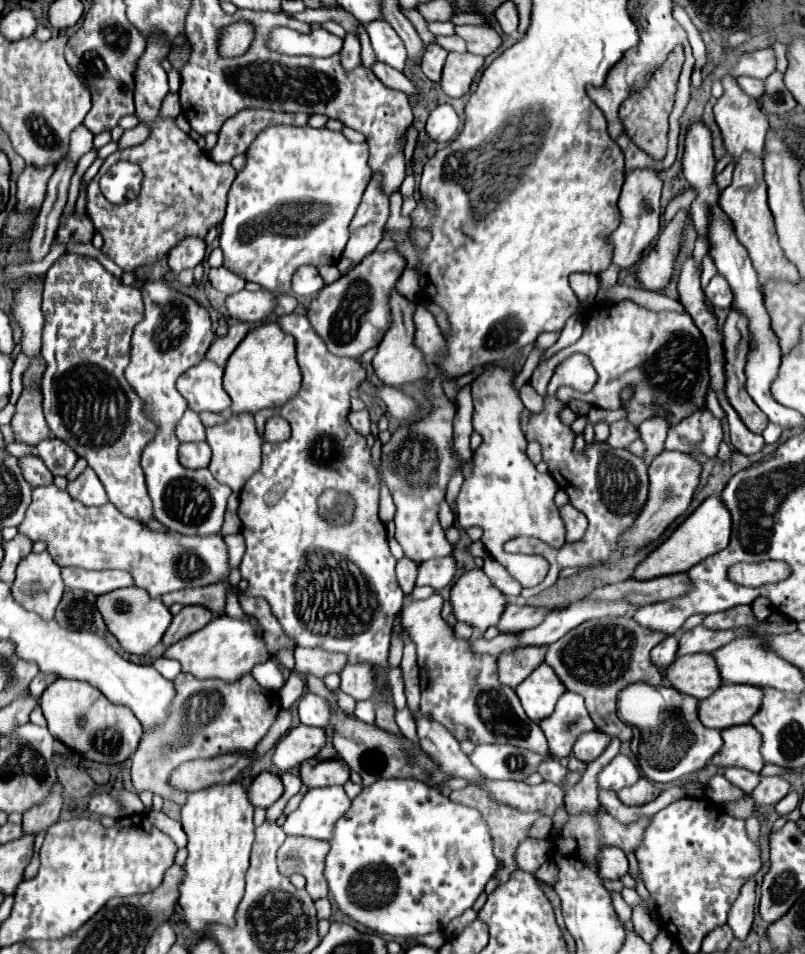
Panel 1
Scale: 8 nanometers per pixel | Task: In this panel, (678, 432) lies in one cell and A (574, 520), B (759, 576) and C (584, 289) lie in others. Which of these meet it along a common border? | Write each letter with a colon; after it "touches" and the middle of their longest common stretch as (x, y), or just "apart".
A: apart
B: apart
C: apart

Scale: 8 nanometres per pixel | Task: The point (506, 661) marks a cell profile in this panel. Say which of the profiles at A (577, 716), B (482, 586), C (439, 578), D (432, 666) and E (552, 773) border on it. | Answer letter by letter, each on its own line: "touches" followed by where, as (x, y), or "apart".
A: apart
B: apart
C: apart
D: touches (499, 678)
E: apart

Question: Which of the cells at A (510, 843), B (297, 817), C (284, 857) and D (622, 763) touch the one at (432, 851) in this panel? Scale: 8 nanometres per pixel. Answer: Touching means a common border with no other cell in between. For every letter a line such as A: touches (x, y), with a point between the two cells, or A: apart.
A: touches (483, 821)
B: touches (339, 819)
C: touches (324, 868)
D: apart

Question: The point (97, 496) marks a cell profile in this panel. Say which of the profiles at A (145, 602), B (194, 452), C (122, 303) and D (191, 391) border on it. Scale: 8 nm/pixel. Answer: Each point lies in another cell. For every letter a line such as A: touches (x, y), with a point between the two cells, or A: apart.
A: apart
B: apart
C: touches (100, 482)
D: apart

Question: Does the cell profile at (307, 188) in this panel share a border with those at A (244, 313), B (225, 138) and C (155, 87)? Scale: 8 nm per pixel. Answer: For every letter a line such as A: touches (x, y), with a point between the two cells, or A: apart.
A: touches (268, 291)
B: touches (268, 127)
C: touches (226, 199)

